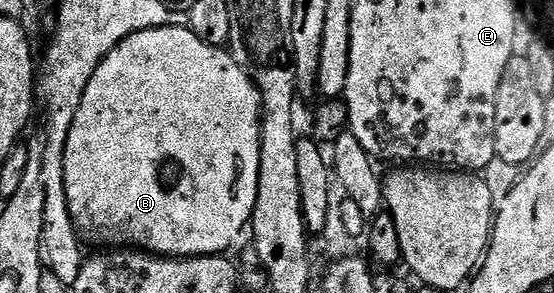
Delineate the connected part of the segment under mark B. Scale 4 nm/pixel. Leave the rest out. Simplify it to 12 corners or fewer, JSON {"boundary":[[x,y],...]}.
{"boundary":[[187,26],[100,62],[66,140],[81,235],[223,255],[262,106]]}

